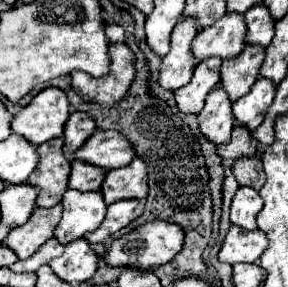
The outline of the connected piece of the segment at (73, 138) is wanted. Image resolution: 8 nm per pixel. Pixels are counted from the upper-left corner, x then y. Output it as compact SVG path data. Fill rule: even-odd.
M75 111L65 125L65 145L63 151L67 155L67 159L73 159L73 153L95 133L95 121L93 117L89 117L87 113L79 113Z

